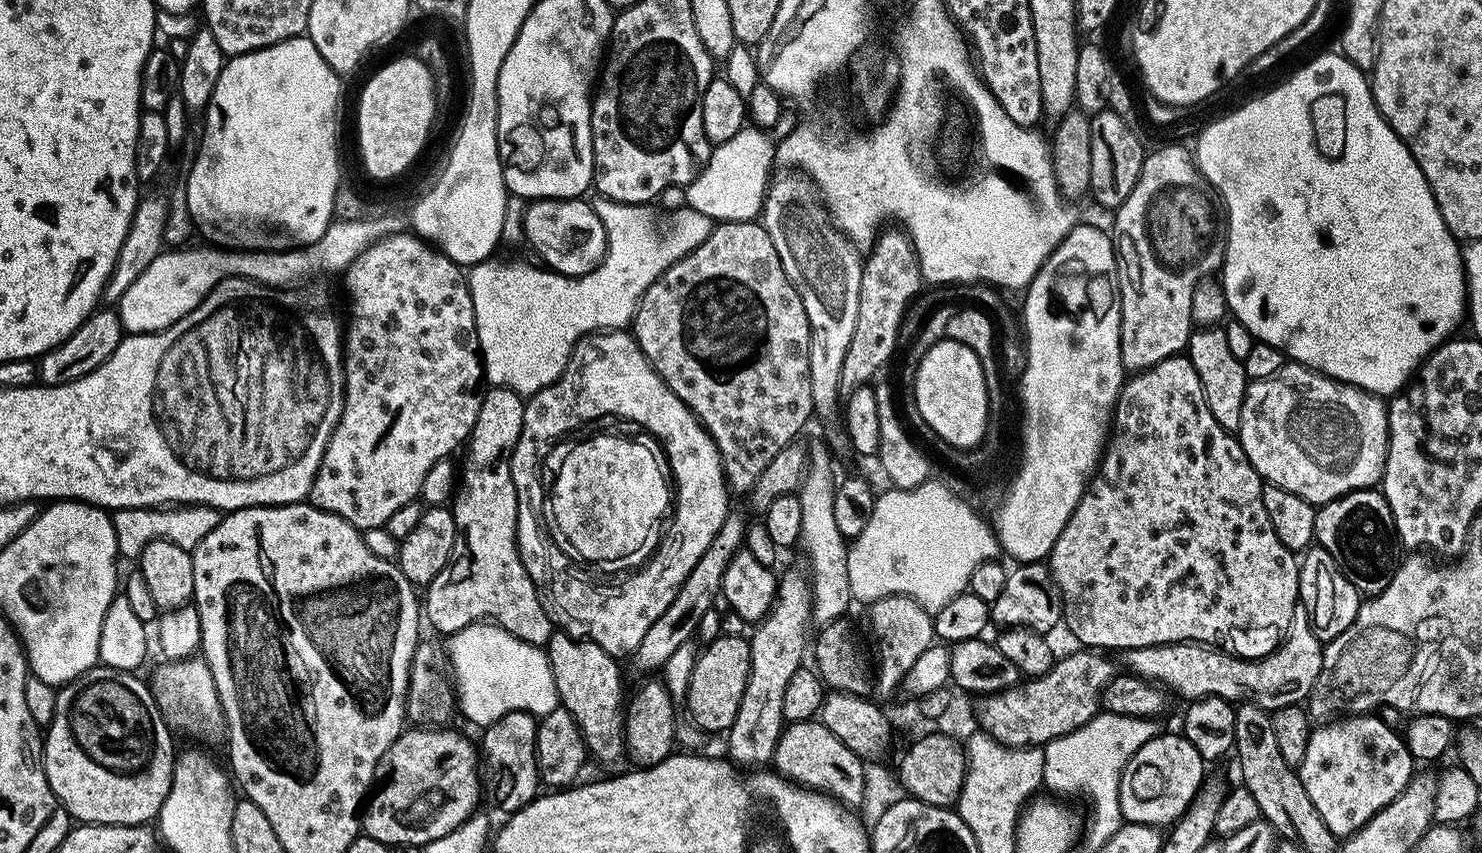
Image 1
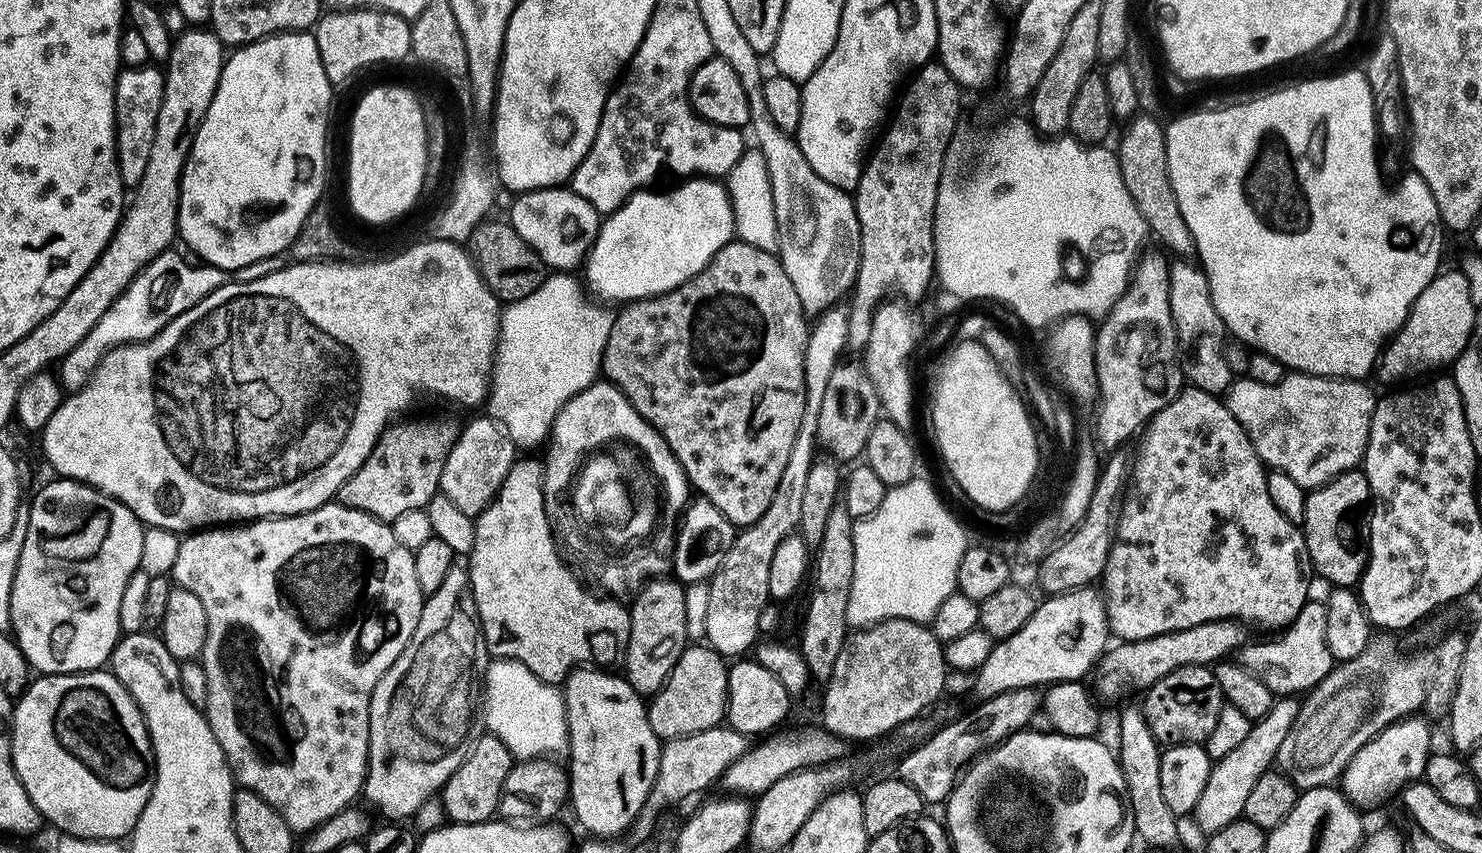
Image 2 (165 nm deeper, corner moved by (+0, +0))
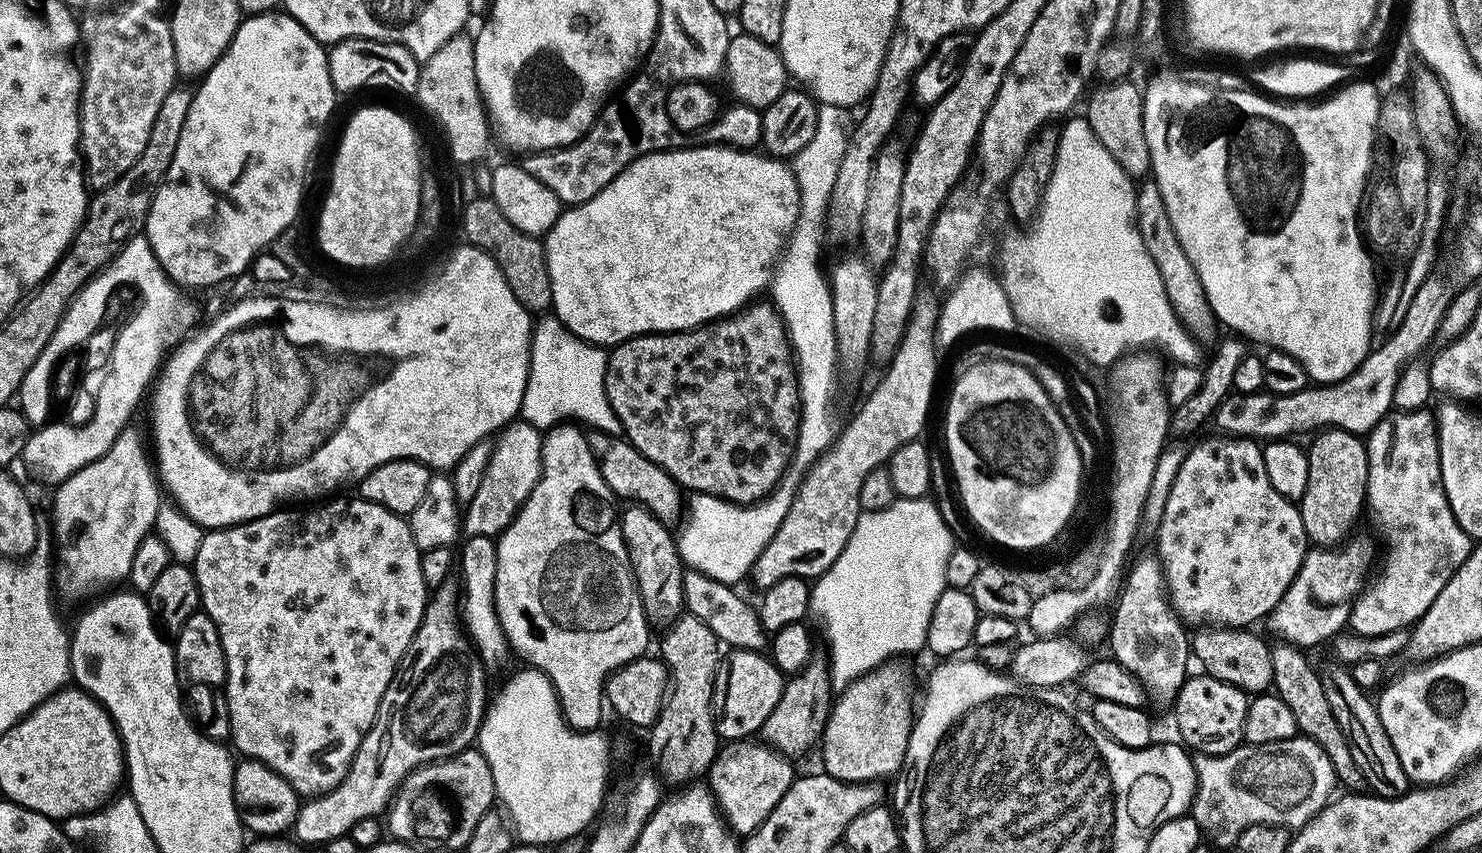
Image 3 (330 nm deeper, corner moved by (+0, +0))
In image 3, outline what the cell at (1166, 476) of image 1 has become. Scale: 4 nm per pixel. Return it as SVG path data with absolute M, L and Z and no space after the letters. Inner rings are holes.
M1216 434L1213 440L1204 440L1197 448L1193 447L1189 451L1188 457L1182 462L1182 468L1178 470L1178 476L1170 490L1170 502L1166 502L1166 510L1162 513L1161 520L1164 521L1160 524L1158 559L1163 565L1167 595L1170 597L1173 611L1188 626L1192 626L1192 624L1223 626L1228 620L1249 620L1253 626L1256 626L1267 621L1278 606L1278 602L1282 602L1282 598L1286 598L1286 590L1290 590L1294 578L1298 578L1304 565L1304 559L1308 557L1310 551L1310 541L1306 534L1306 526L1302 522L1299 507L1293 501L1282 498L1282 494L1278 494L1278 490L1274 490L1270 477L1266 475L1263 447L1257 441L1235 436Z

